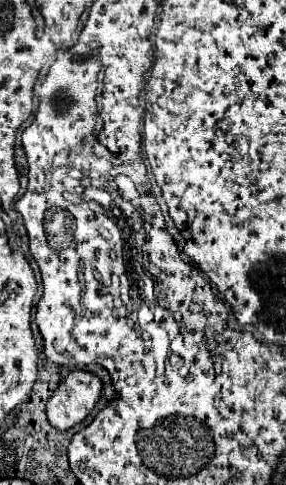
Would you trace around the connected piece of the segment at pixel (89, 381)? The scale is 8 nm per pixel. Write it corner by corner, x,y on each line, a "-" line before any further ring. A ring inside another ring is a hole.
88,371
68,373
46,403
48,423
66,431
88,417
102,393
102,381

